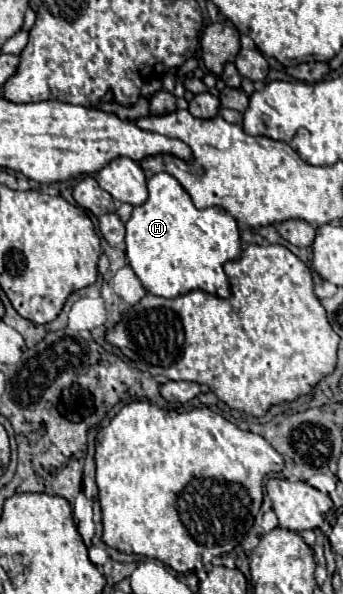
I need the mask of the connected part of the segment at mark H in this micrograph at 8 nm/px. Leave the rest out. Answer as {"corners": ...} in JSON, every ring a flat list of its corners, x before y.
{"corners":[[166,172,148,178,148,200,132,210,126,222,126,258,144,288,162,298,176,298,192,290,228,298,230,286,222,264,242,252,236,220,222,208,198,210,180,182]]}

